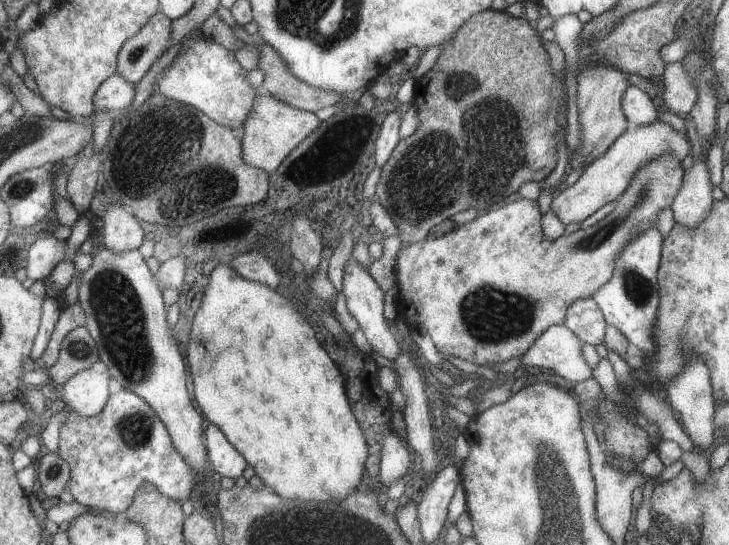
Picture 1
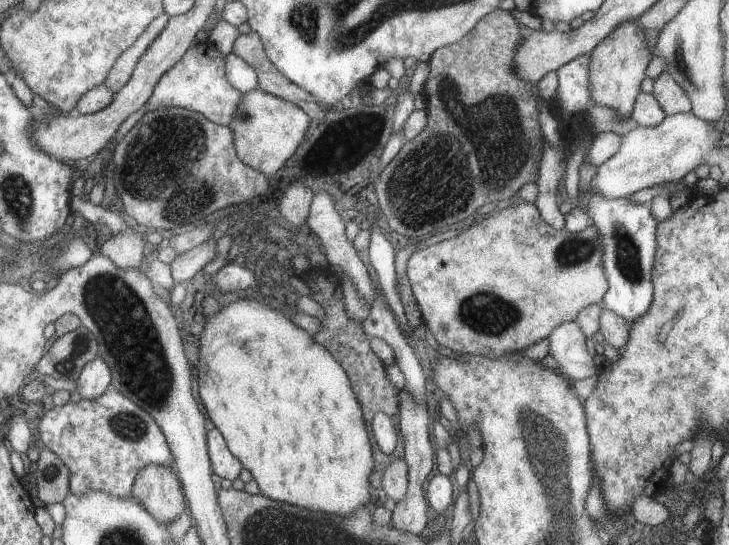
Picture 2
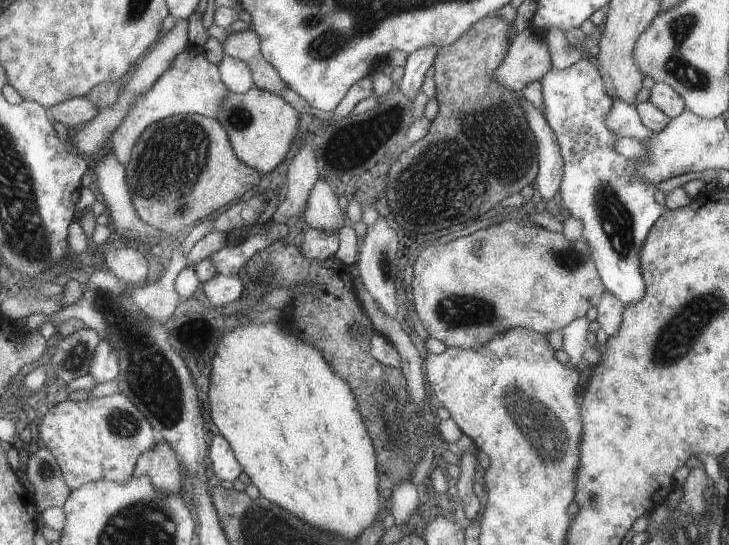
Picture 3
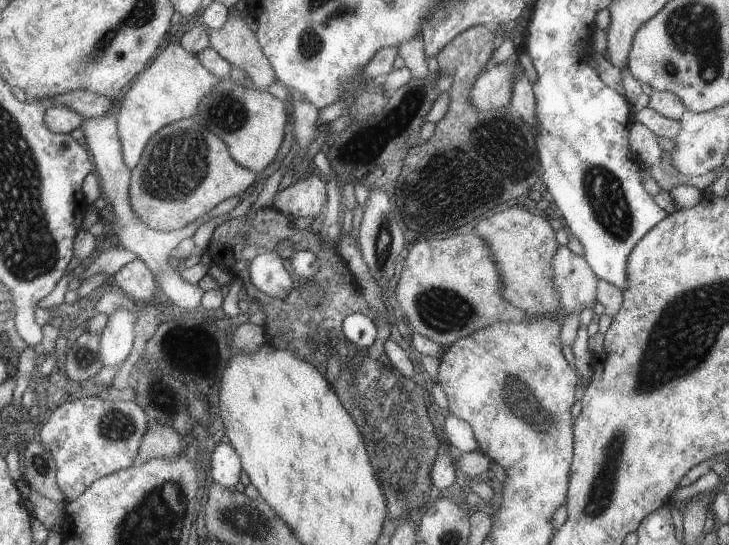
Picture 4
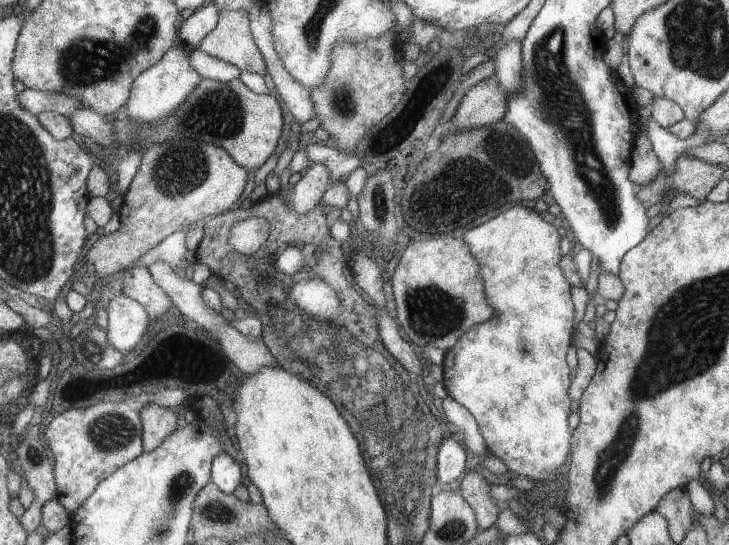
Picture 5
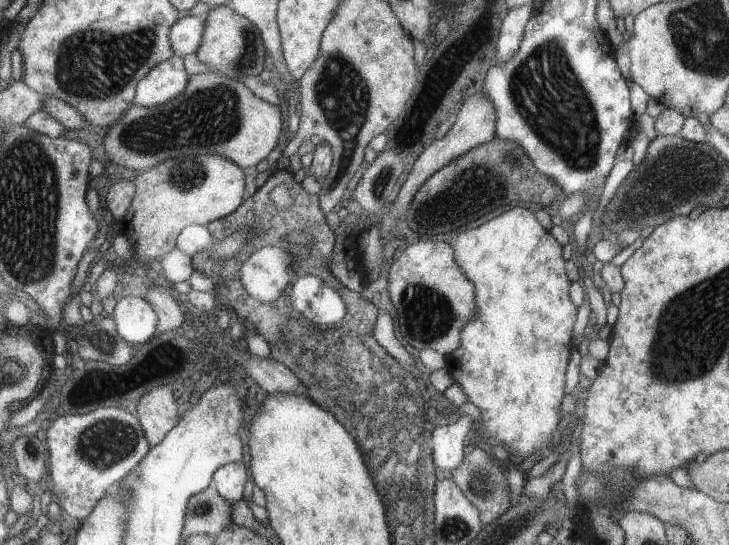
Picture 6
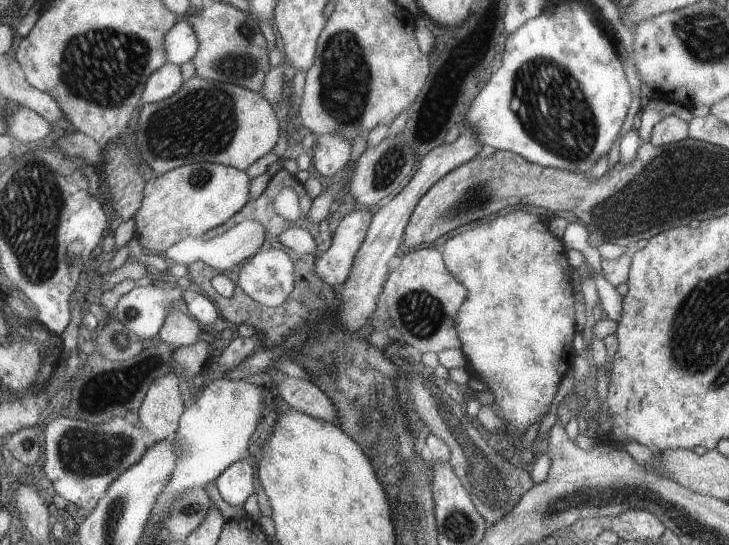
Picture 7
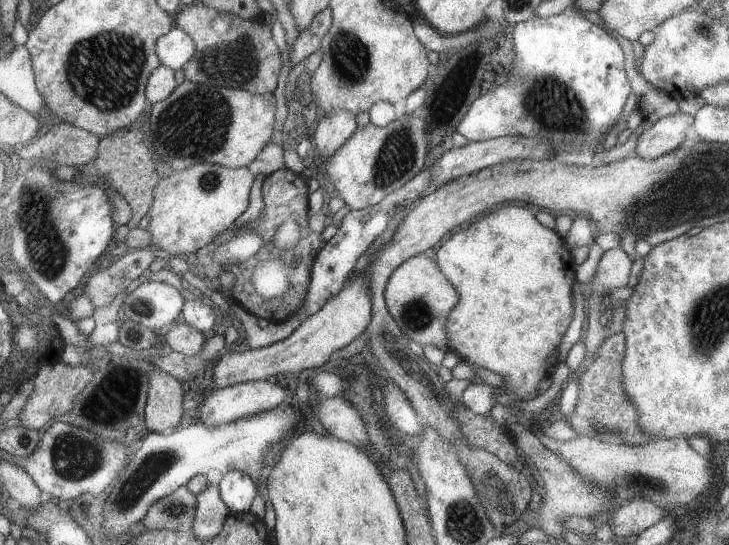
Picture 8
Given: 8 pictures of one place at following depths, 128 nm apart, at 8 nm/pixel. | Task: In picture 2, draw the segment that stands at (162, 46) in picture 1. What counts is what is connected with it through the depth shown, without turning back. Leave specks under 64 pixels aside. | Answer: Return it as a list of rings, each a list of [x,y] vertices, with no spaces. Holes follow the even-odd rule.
[[[163,12],[147,25],[142,36],[114,62],[113,68],[107,73],[106,80],[102,83],[105,88],[109,88],[115,94],[127,82],[131,72],[133,72],[135,62],[139,60],[139,56],[145,52],[145,49],[155,40],[161,30],[165,28],[169,17],[167,13]]]

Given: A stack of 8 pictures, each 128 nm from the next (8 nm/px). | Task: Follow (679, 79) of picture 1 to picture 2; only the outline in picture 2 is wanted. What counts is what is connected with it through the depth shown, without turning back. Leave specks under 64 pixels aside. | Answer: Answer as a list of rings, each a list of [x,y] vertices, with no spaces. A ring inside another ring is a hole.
[[[661,71],[653,81],[652,87],[651,94],[666,115],[691,111],[689,98],[671,78],[671,74]]]

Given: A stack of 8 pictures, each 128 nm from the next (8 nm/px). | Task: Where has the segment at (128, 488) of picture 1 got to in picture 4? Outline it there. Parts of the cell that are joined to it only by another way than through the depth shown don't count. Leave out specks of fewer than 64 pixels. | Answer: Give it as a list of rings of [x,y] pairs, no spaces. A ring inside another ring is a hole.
[[[81,397],[72,402],[61,403],[61,406],[51,412],[47,422],[40,428],[38,440],[50,451],[55,461],[56,481],[65,501],[75,500],[98,478],[136,463],[138,446],[149,428],[149,418],[139,407],[136,402]]]

